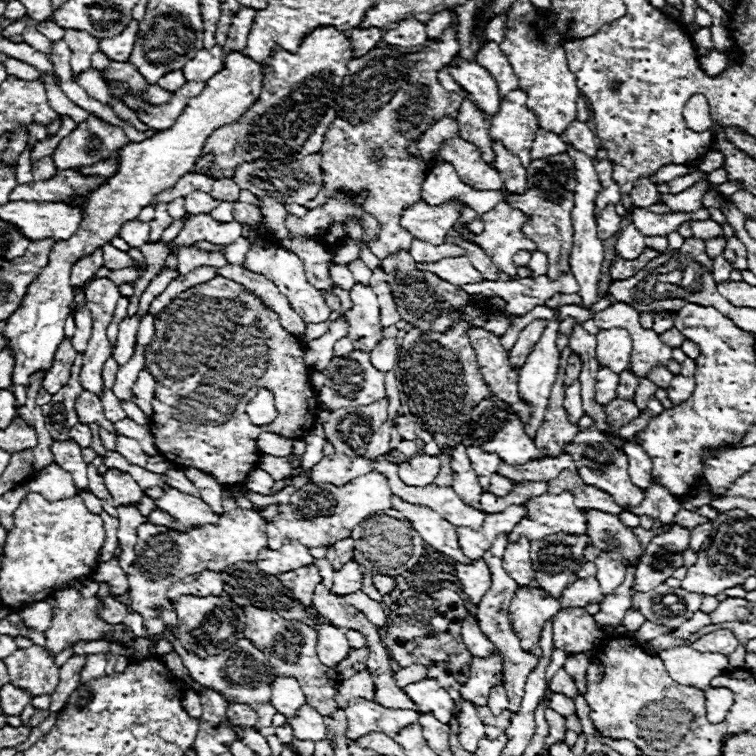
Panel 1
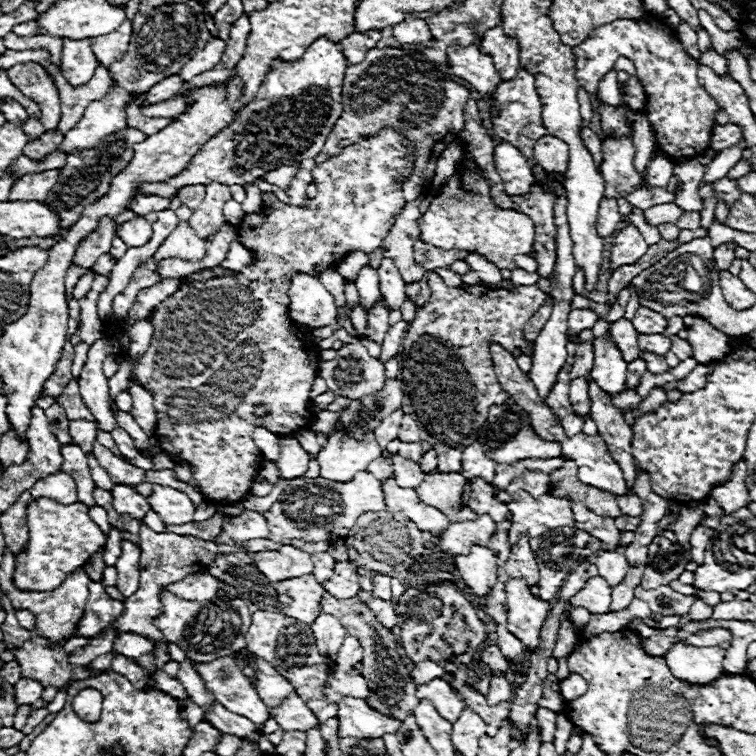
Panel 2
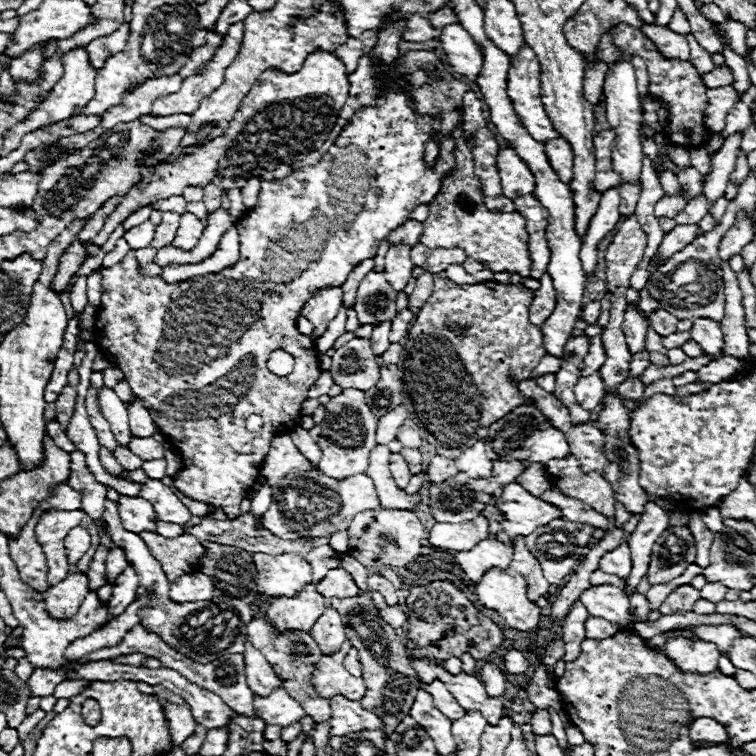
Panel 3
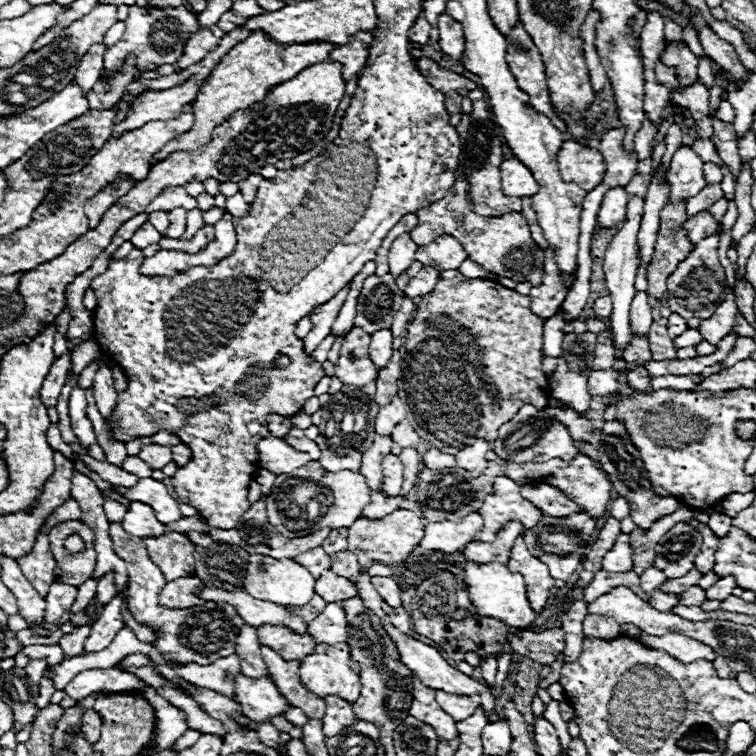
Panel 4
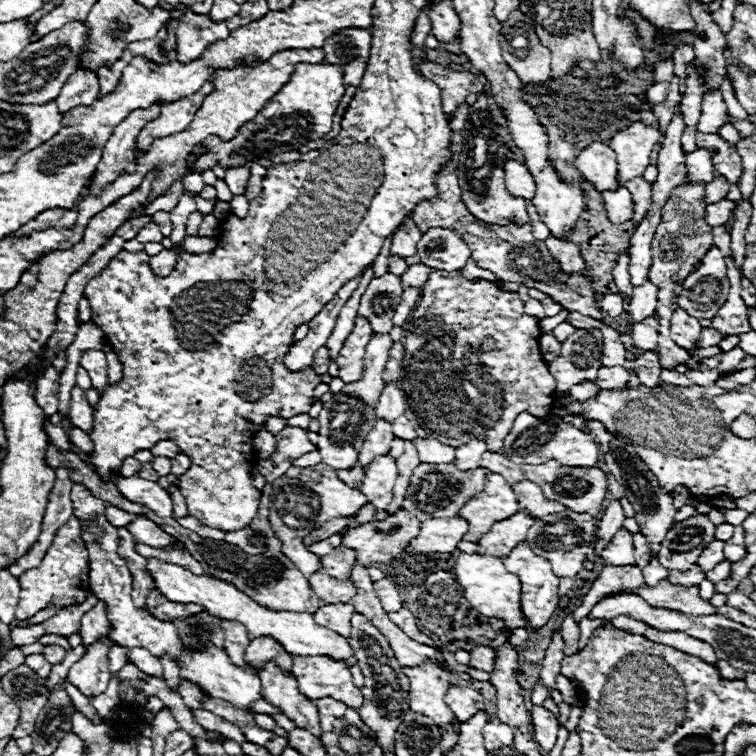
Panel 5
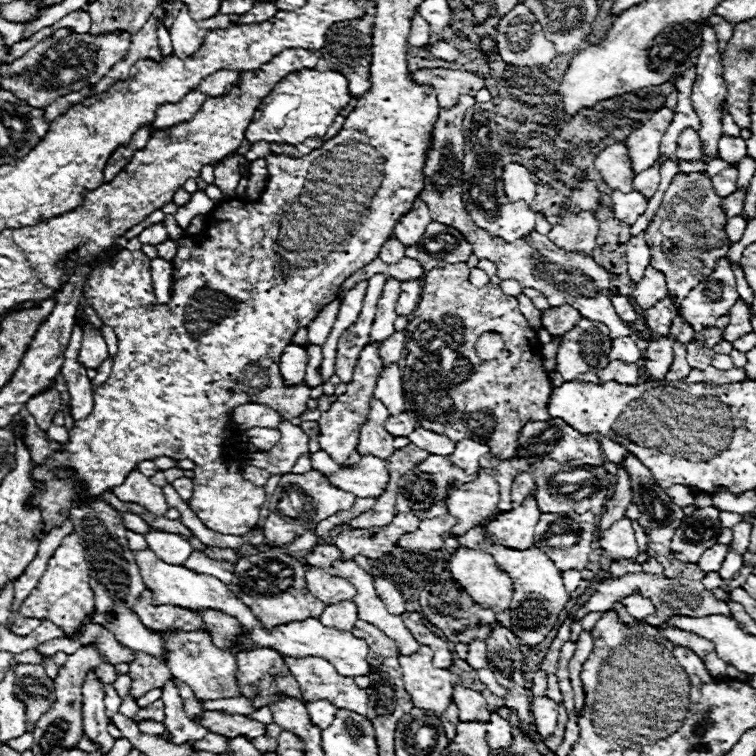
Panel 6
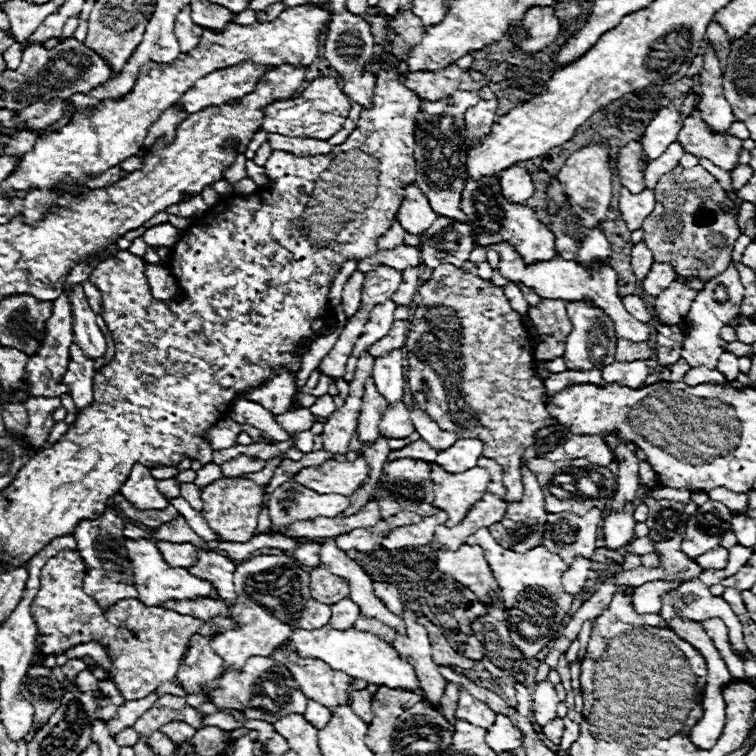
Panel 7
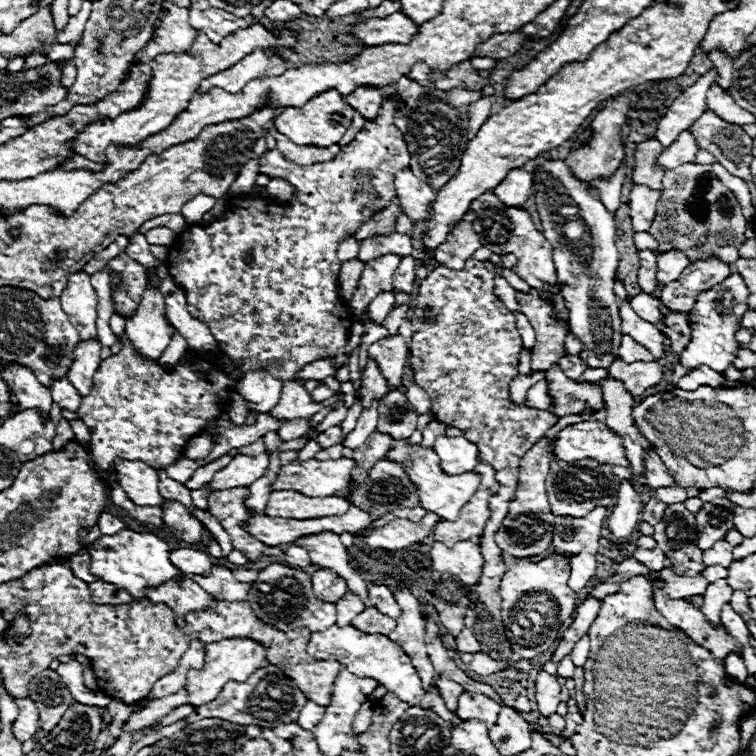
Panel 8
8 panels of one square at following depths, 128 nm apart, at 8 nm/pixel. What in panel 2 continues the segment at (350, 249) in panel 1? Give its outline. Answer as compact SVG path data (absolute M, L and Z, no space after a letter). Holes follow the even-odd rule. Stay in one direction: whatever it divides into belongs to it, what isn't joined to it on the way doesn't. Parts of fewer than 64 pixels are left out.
M354 250L350 254L346 254L338 264L336 270L338 274L342 274L346 280L356 280L358 272L368 264L368 254L362 250Z

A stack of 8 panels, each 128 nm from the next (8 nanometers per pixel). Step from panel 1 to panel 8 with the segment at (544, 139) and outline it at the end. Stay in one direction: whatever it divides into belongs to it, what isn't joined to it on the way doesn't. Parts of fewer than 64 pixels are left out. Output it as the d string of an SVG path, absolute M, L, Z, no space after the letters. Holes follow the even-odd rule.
M654 138L640 142L636 146L634 168L632 168L632 182L634 184L648 186L648 188L654 188L654 190L662 190L662 178L664 178L666 170L662 170L656 164L660 152L662 152L662 146Z

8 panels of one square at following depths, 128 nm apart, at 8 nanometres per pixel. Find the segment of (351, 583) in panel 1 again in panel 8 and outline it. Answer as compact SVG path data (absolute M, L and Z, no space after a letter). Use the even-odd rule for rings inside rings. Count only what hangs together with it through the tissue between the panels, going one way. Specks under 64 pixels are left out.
M320 568L312 574L312 590L318 600L338 602L348 592L348 586L338 574L334 574L326 568Z

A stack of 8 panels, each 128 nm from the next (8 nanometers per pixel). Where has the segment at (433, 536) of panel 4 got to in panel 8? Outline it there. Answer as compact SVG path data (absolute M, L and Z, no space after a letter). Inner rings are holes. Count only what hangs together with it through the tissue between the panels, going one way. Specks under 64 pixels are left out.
M428 512L418 523L396 518L396 520L388 522L386 526L372 530L370 536L366 536L362 540L372 550L376 550L376 548L382 548L382 550L402 550L402 548L418 544L426 536L430 536L432 528L434 528L434 524L438 520L440 520L440 516L434 514L434 512Z

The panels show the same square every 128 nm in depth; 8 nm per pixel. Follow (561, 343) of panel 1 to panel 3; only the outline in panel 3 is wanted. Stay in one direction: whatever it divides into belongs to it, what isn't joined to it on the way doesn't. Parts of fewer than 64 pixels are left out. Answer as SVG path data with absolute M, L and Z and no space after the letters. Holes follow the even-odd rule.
M588 302L586 306L582 306L582 314L580 320L586 324L594 324L600 316L600 302Z

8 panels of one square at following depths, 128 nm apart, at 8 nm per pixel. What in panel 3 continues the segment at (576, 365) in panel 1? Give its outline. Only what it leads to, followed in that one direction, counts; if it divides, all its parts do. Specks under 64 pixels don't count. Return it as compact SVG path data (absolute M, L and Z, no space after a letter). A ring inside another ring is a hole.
M600 336L590 338L590 348L588 348L588 354L586 354L586 358L584 358L582 376L598 372L598 368L604 364L604 360L606 360L606 352L604 352L604 346L602 346Z

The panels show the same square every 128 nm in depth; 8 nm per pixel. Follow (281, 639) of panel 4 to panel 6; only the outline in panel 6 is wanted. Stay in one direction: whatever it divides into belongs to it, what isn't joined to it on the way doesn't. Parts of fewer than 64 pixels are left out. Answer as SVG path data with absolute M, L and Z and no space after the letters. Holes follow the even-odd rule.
M272 648L244 650L236 656L236 664L238 664L238 686L240 686L242 694L254 702L256 708L262 708L262 706L268 706L270 702L276 702L280 692L294 696L294 698L302 698L300 688L294 680L294 676L290 674L290 670L286 668L280 652L274 652Z

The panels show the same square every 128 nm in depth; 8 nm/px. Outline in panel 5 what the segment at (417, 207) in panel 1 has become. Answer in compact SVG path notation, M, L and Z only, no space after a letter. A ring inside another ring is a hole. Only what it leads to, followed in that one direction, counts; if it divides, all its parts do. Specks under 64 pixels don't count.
M452 158L452 162L448 162L444 166L444 170L438 174L438 196L432 200L420 202L418 208L414 208L414 212L410 214L414 224L418 224L418 230L422 234L428 232L430 228L454 230L470 246L470 252L472 252L470 258L480 268L494 272L498 280L518 282L518 284L524 284L528 288L536 288L536 290L552 296L556 302L560 302L568 310L576 310L576 312L582 312L582 314L592 316L596 320L602 320L602 312L600 312L598 302L596 302L594 292L592 292L592 280L586 274L572 274L570 278L564 278L560 274L556 260L550 256L546 244L532 236L530 224L524 224L522 228L518 228L516 224L508 224L508 226L486 224L486 222L476 220L468 212L468 208L464 206L462 196L460 196L456 166L458 166L458 162L456 162L456 158Z

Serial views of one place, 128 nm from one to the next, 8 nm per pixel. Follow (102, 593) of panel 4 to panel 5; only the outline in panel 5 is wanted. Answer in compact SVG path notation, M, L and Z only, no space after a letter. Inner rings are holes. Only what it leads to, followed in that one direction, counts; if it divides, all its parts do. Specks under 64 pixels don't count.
M98 600L80 620L80 636L86 646L90 646L96 638L110 632L110 622L106 620L106 604Z

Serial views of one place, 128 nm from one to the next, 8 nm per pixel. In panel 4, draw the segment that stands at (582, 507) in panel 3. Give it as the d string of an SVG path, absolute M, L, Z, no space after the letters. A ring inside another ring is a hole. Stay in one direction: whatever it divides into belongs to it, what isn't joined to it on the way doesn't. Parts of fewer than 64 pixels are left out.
M544 482L521 486L520 492L536 508L540 508L544 516L564 518L574 512L578 512L578 514L582 512L582 508L578 508L578 504L574 504L570 498L566 498L558 488Z

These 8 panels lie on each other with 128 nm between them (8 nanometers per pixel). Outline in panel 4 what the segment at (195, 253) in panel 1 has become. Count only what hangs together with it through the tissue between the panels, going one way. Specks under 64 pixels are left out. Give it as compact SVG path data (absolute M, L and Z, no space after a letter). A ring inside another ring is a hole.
M198 208L190 210L190 212L188 212L188 224L186 224L186 230L184 230L184 234L182 234L182 240L190 240L202 226L204 226L202 212L200 212Z

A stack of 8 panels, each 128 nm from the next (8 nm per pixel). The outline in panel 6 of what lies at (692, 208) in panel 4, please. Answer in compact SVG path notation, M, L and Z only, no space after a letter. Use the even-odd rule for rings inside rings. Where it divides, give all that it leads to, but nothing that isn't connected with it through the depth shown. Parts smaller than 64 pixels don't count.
M726 168L720 174L710 178L714 184L714 192L718 192L720 198L730 196L730 192L736 192L736 180L738 180L738 172L736 168Z

